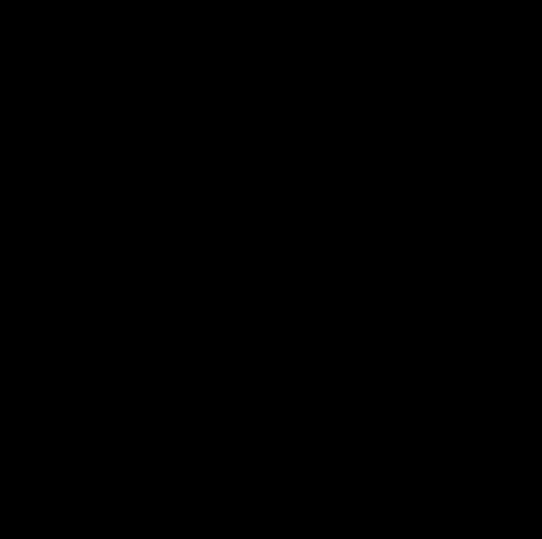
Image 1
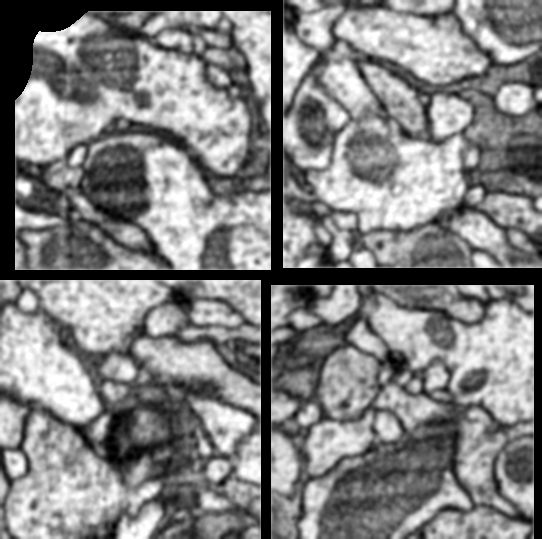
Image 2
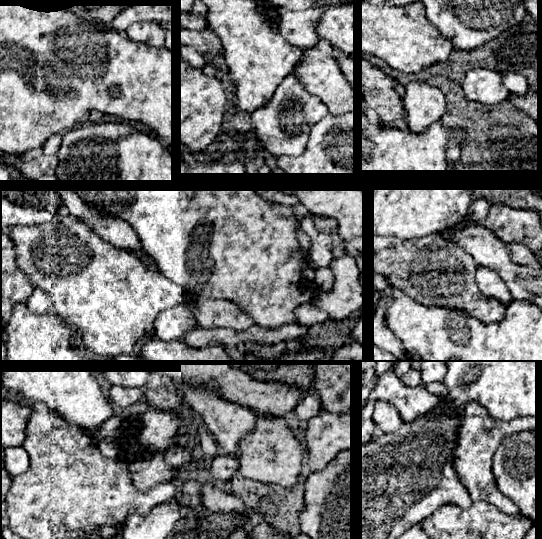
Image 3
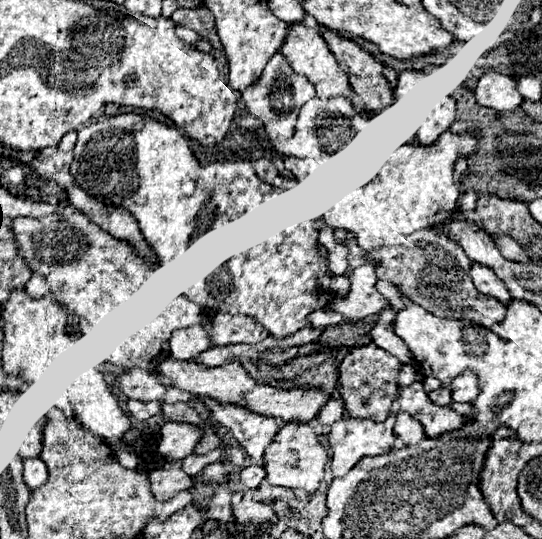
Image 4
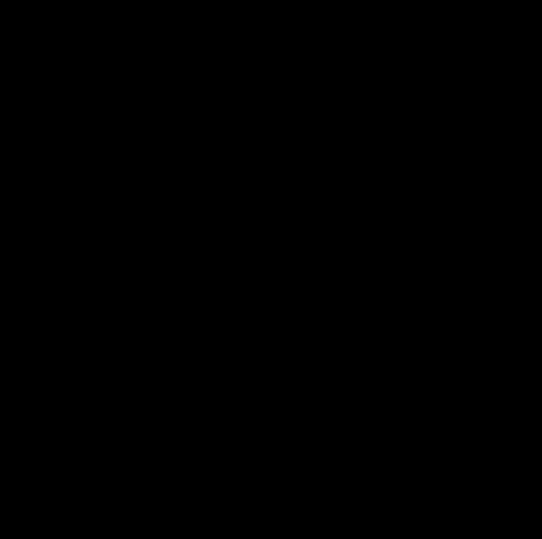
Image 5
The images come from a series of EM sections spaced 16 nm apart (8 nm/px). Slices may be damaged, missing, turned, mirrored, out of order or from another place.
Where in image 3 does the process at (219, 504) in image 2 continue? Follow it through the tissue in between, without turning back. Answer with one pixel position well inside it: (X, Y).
(215, 498)

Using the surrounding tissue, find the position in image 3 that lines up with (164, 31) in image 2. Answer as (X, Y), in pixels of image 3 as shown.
(134, 24)

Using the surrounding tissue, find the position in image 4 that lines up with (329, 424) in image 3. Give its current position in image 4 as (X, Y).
(352, 430)

